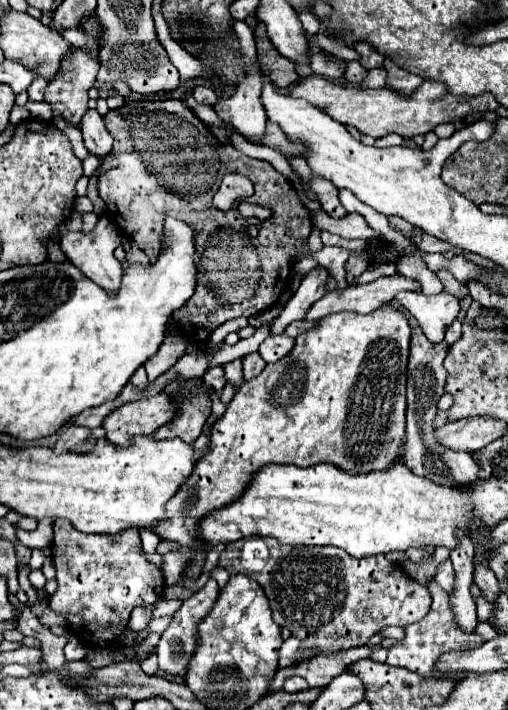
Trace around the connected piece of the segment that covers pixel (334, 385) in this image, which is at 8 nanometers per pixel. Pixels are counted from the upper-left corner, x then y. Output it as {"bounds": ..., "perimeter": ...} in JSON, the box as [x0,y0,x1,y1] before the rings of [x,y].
{"bounds":[157,303,409,549],"perimeter":[[[383,303],[367,315],[353,311],[333,313],[317,321],[313,329],[299,333],[295,347],[281,357],[279,363],[265,365],[257,377],[245,381],[237,389],[225,415],[213,425],[209,451],[197,461],[191,481],[187,481],[167,503],[167,517],[157,525],[157,535],[175,541],[181,547],[203,549],[195,539],[199,517],[235,501],[247,487],[251,473],[261,465],[291,463],[309,467],[315,463],[333,463],[349,473],[387,469],[395,461],[397,449],[405,439],[405,375],[409,341],[409,321],[403,311],[395,309],[391,303]]]}

